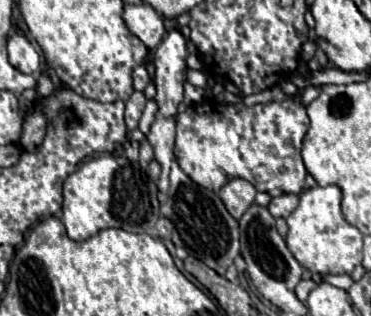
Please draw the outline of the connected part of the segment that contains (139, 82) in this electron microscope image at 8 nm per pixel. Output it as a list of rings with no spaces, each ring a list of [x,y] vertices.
[[[143,64],[137,66],[135,72],[133,72],[133,88],[135,88],[135,90],[145,90],[149,82],[151,82],[151,78],[149,78],[145,66],[143,66]]]

